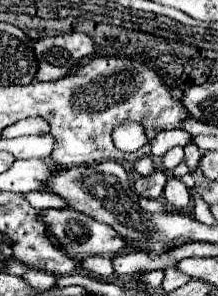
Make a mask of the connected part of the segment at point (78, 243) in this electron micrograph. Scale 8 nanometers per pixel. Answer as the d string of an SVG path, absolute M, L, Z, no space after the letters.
M51 208L43 210L41 214L43 222L49 226L49 232L59 240L61 248L69 252L67 256L111 256L125 246L125 240L111 226L73 208Z

